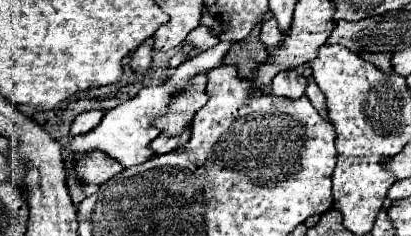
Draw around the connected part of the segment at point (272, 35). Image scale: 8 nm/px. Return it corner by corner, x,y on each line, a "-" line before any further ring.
271,17
269,21
263,23
263,29
261,29
261,41
267,45
267,49
275,49
275,47
283,41
283,33
279,33
279,27
277,27
275,17

